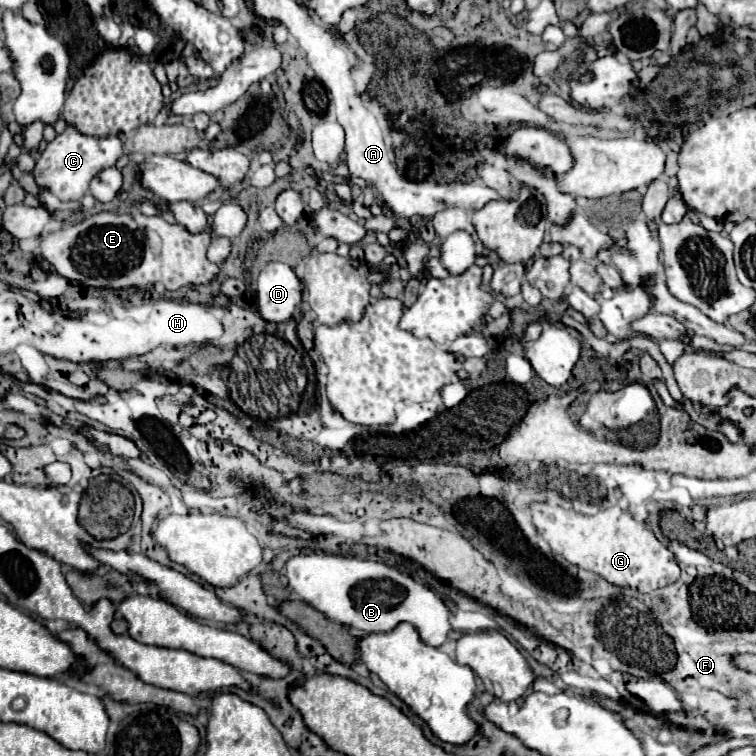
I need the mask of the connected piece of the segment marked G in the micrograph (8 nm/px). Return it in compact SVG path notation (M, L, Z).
M544 501L532 503L530 511L534 529L544 537L554 553L580 569L598 573L614 585L634 587L640 593L648 593L670 585L680 577L680 567L676 561L672 561L672 551L668 551L668 547L654 537L646 521L638 521L620 505L606 507L596 515L584 515Z

